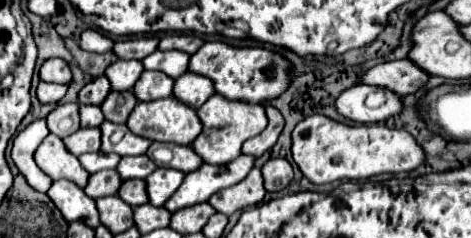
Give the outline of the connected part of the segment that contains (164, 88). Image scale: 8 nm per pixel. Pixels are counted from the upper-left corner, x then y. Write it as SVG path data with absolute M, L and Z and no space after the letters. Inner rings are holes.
M143 71L133 87L133 95L139 101L165 99L171 95L171 91L173 91L173 79L163 75L161 71Z

